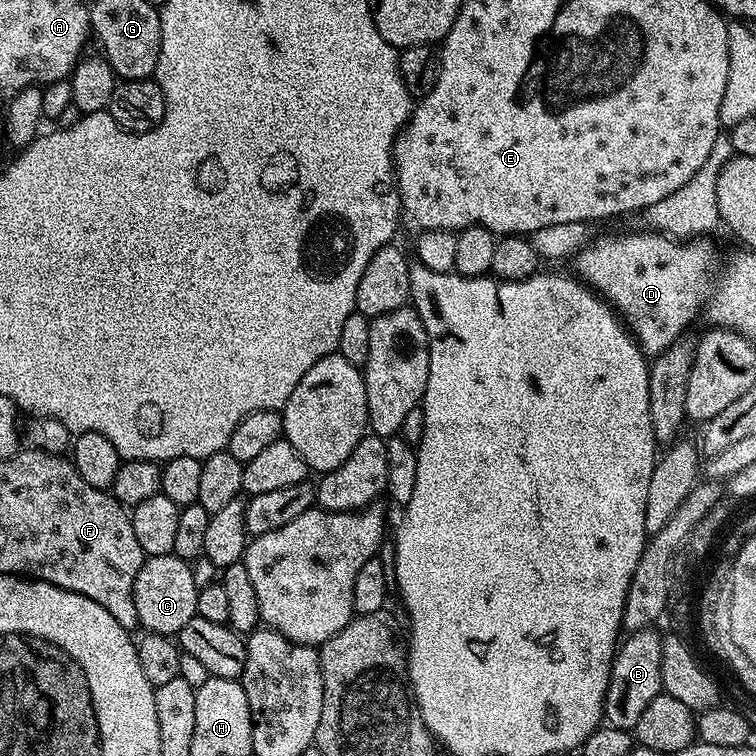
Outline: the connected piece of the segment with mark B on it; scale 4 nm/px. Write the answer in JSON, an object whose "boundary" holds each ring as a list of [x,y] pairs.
{"boundary":[[[655,627],[643,628],[623,637],[612,659],[612,673],[604,699],[604,720],[613,728],[635,729],[642,710],[664,692],[662,682],[662,636]]]}

